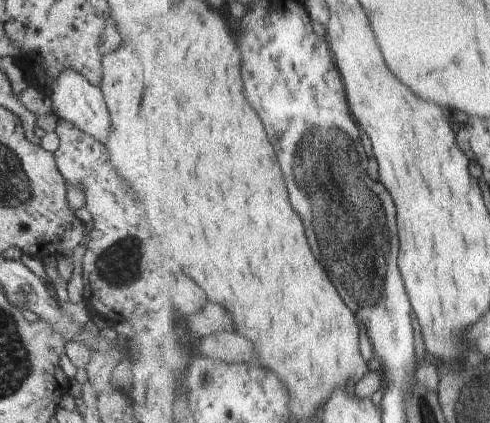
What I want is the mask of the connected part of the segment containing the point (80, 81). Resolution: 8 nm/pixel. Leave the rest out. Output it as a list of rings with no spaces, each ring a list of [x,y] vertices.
[[[67,68],[57,76],[52,88],[49,98],[52,102],[54,114],[59,119],[73,123],[79,130],[89,134],[95,140],[105,143],[112,132],[112,125],[109,110],[107,110],[107,104],[105,104],[100,86],[91,84],[85,76],[81,76],[73,68]]]

